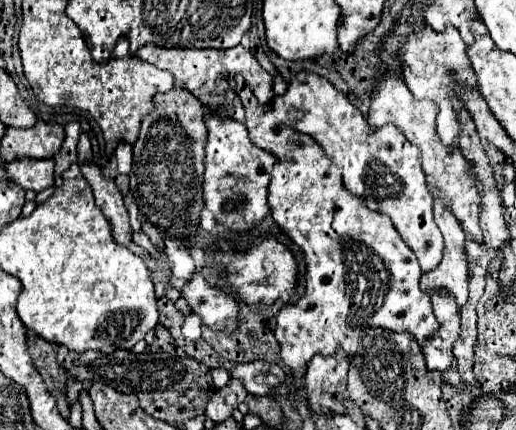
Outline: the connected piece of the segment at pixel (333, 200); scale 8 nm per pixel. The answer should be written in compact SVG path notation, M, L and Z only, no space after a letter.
M227 75L227 79L245 107L245 125L249 131L249 139L257 147L277 157L277 165L269 183L271 215L287 233L287 237L301 247L307 261L305 295L297 301L297 305L287 305L279 311L275 329L275 337L281 345L281 357L291 367L295 385L299 385L301 377L305 375L305 367L315 353L333 355L337 347L343 347L349 357L355 355L361 347L361 335L367 327L383 327L399 333L411 331L415 335L415 341L423 345L437 331L439 323L431 309L429 295L419 287L423 271L417 263L417 257L401 239L389 215L371 211L369 207L365 207L363 199L349 193L341 183L341 169L325 155L321 145L313 137L297 133L281 121L273 119L271 103L259 103L253 95L253 89L241 75Z

